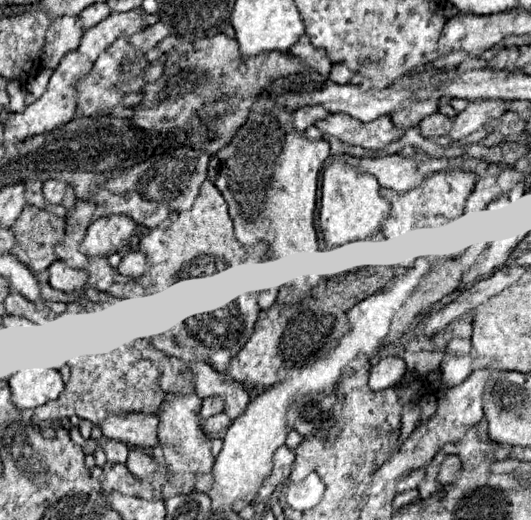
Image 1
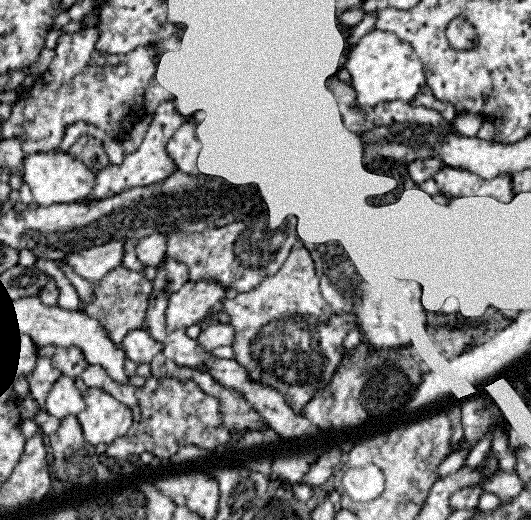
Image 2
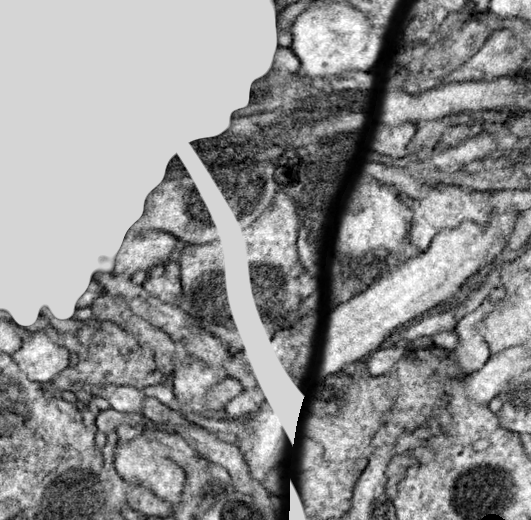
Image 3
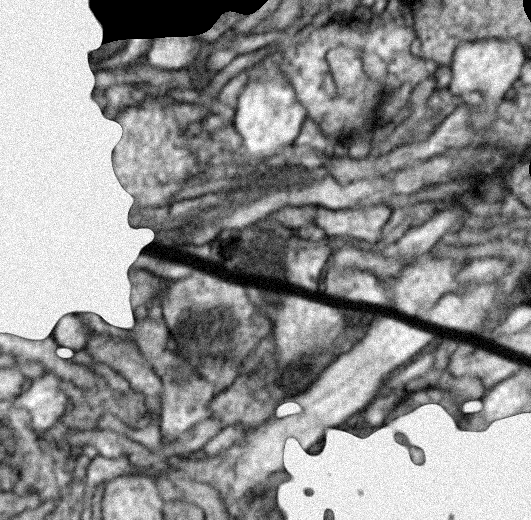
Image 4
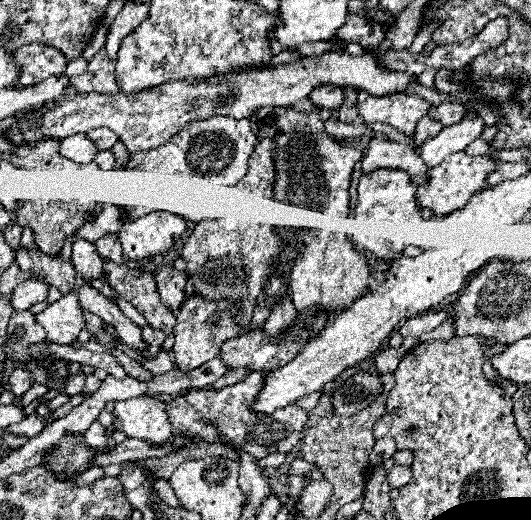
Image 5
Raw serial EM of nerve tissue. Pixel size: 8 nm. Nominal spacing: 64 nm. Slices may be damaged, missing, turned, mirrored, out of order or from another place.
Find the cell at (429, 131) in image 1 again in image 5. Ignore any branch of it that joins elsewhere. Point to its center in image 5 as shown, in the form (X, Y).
(447, 114)

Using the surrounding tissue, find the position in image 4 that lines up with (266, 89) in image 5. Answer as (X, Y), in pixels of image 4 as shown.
(225, 213)

